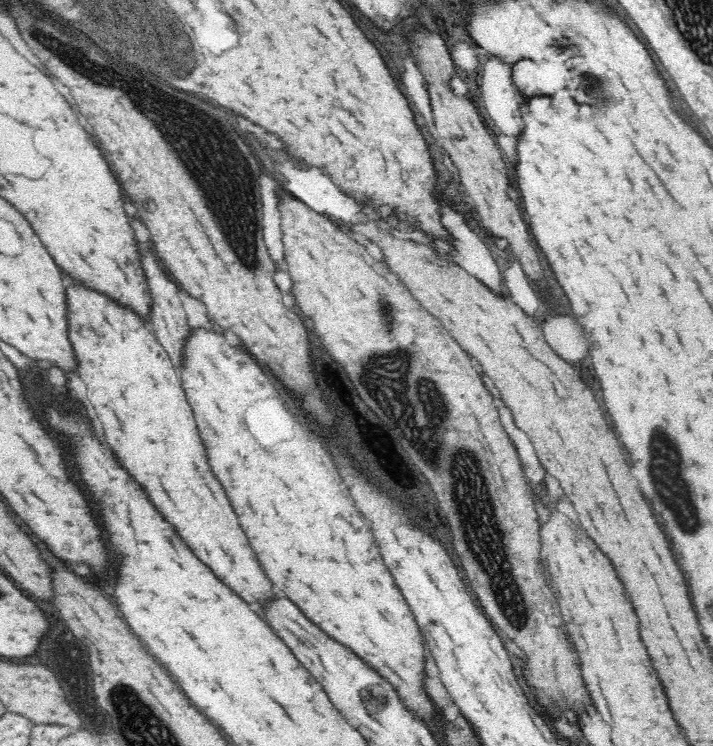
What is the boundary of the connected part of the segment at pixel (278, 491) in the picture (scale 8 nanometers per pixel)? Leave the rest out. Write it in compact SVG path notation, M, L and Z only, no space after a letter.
M190 327L182 348L182 388L194 410L208 462L222 482L266 576L294 600L314 624L340 644L352 648L389 680L418 719L436 720L436 707L424 691L424 638L394 578L384 566L366 522L354 508L354 500L348 496L346 488L340 488L342 480L330 456L322 446L310 444L312 438L288 410L286 400L278 394L274 382L264 374L258 362L248 352L232 346L224 336L228 334Z

